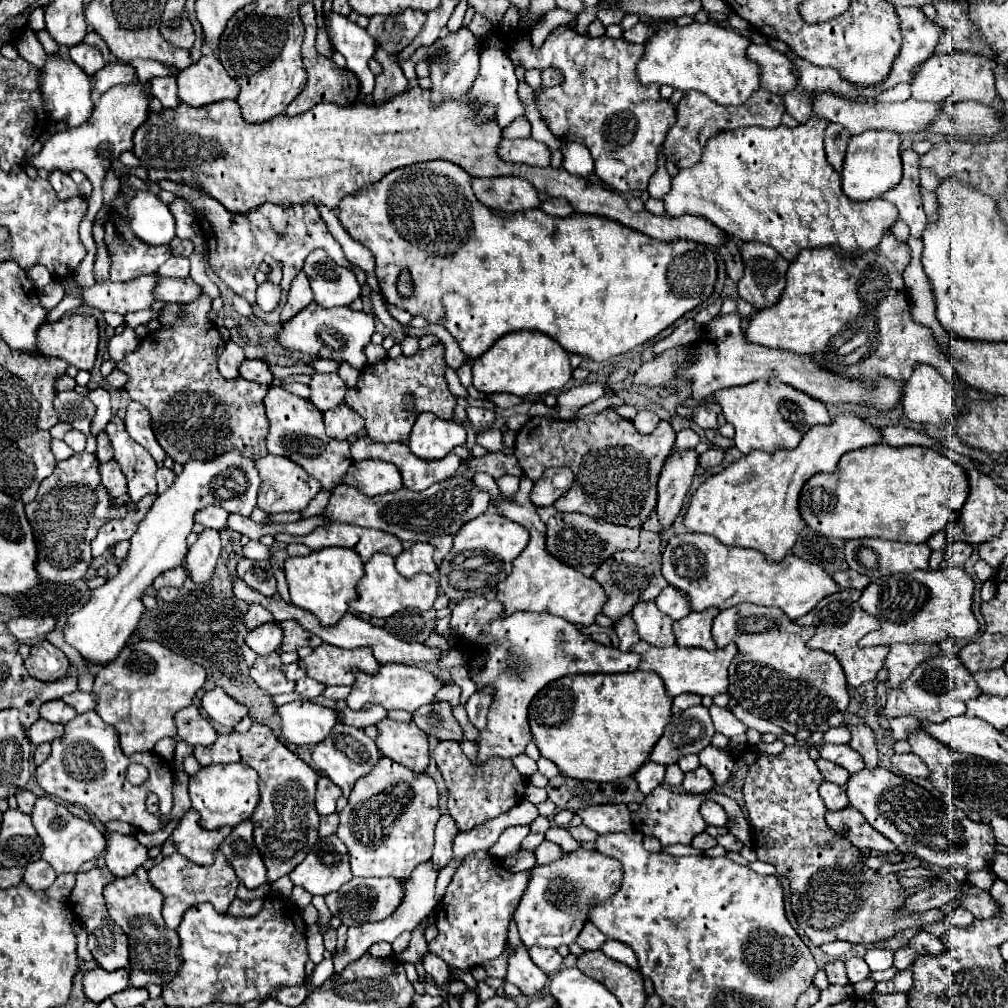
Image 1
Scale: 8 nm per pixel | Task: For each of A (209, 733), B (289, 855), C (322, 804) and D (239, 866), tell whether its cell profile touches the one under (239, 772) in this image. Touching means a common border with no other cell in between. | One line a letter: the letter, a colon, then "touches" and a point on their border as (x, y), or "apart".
A: apart
B: touches (249, 767)
C: apart
D: touches (240, 823)

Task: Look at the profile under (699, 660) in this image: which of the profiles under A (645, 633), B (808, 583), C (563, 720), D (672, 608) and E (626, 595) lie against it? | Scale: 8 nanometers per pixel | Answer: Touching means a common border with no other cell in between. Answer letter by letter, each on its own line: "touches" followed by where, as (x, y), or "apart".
A: touches (656, 645)
B: apart
C: touches (659, 677)
D: apart
E: apart

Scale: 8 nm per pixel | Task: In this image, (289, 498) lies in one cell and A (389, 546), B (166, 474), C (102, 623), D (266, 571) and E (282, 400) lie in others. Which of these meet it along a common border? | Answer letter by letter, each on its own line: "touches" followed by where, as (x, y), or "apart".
A: apart
B: apart
C: touches (260, 482)
D: apart
E: touches (299, 465)

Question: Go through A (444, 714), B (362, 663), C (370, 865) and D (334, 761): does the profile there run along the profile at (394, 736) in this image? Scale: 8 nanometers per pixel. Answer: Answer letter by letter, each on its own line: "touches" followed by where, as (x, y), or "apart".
A: touches (420, 729)
B: apart
C: touches (402, 765)
D: touches (377, 748)

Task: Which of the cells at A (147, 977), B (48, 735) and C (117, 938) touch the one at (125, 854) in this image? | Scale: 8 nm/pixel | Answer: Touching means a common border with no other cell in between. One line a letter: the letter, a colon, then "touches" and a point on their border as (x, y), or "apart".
A: touches (129, 874)
B: apart
C: touches (110, 871)

